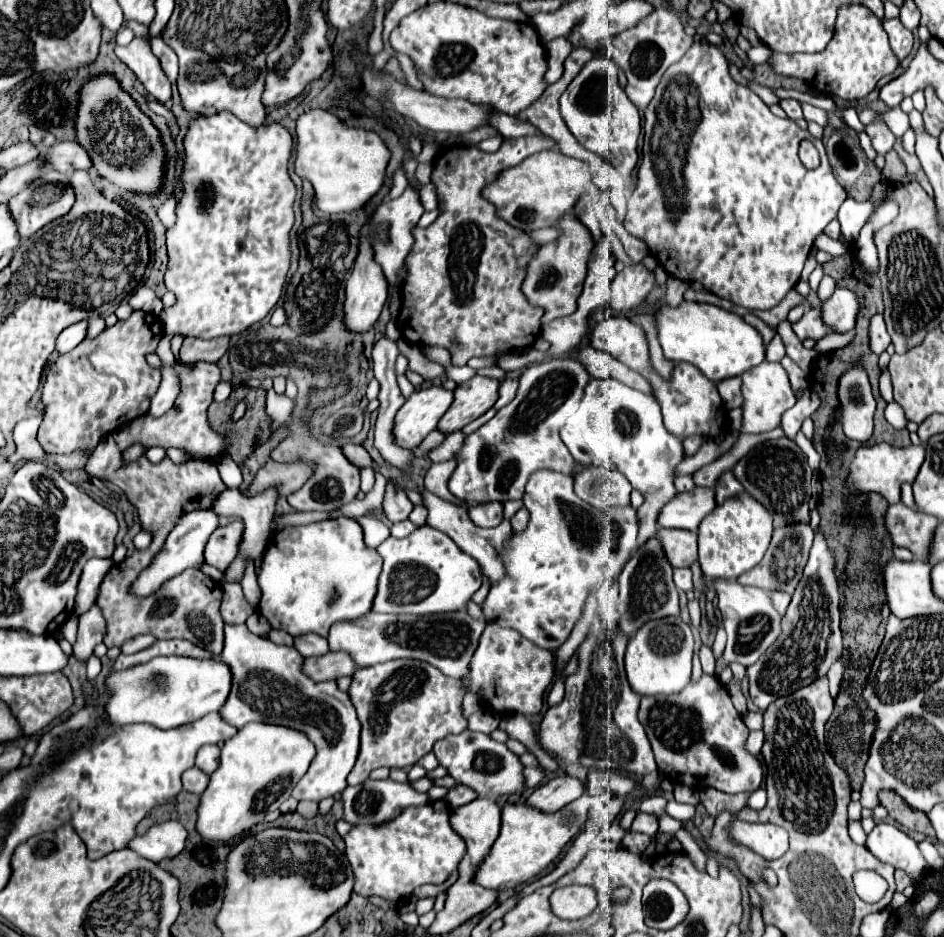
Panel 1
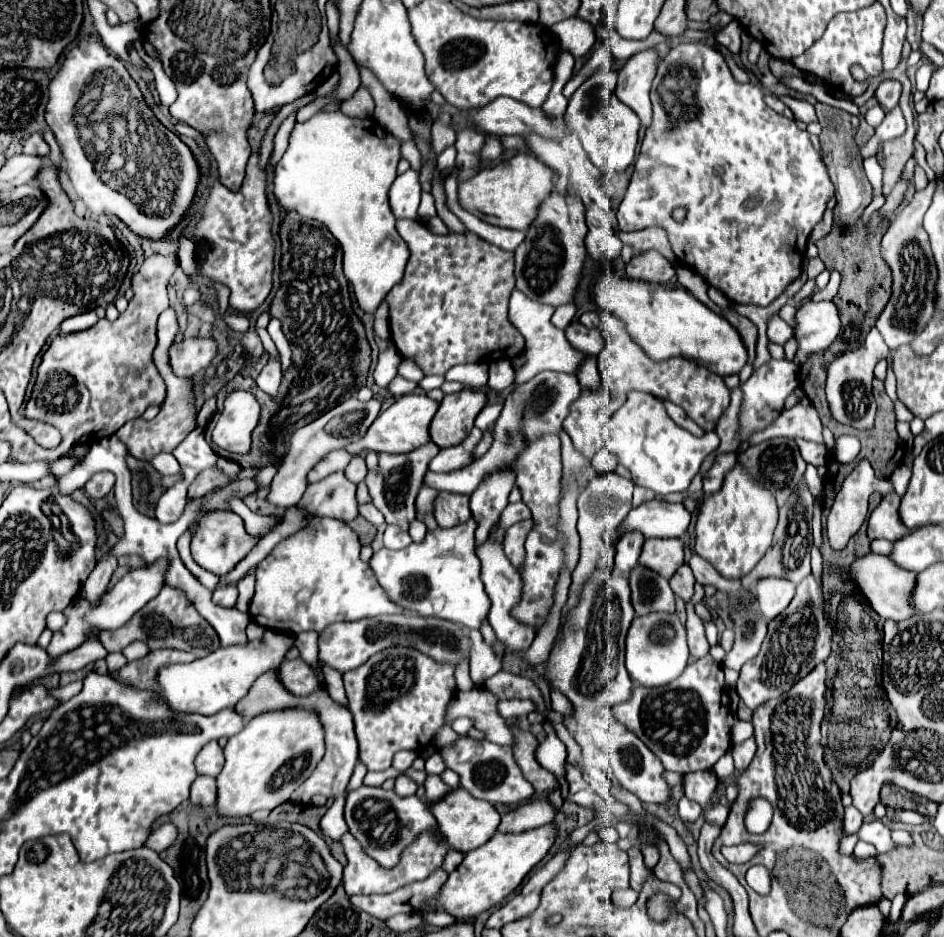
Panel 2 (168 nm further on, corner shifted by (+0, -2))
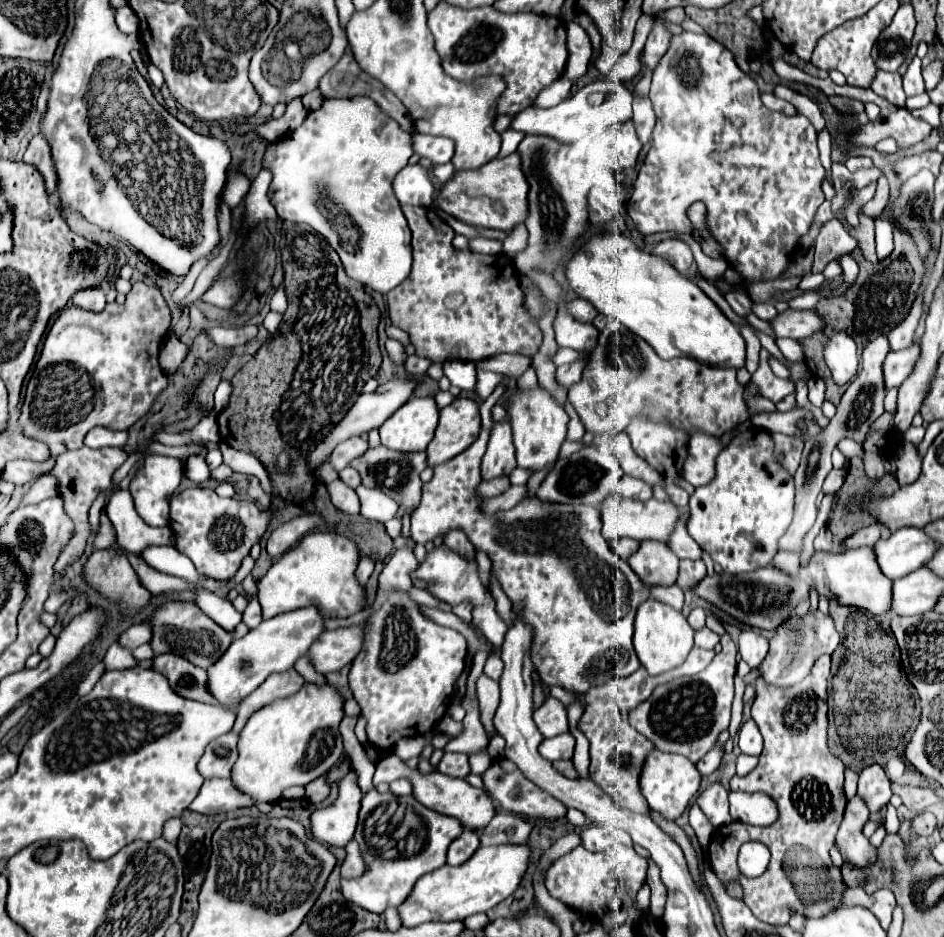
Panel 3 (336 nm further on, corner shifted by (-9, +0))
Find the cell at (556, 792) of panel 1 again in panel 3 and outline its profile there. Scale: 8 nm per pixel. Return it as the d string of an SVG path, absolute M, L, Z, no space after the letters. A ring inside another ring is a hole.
M499 813L481 831L481 845L501 845L501 843L525 843L533 831L533 823L517 817L513 813Z

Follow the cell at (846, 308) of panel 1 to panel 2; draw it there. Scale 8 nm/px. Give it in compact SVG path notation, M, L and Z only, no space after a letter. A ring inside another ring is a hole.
M804 301L794 315L794 339L798 343L798 353L794 363L800 365L810 353L824 351L840 333L840 317L832 301Z

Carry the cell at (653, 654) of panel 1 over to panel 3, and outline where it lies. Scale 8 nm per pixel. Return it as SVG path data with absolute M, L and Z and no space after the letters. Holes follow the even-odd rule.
M647 599L637 609L633 645L635 645L641 665L651 675L661 675L661 673L667 673L669 669L677 669L677 665L685 663L685 657L693 649L693 633L695 631L691 629L691 625L687 623L687 619L683 617L681 611L675 611L673 607L663 605L659 601Z

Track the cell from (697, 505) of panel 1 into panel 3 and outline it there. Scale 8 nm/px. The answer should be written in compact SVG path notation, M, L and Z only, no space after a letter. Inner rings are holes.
M611 495L607 497L607 501L601 503L603 537L607 541L615 541L619 537L641 539L639 533L647 533L647 539L665 541L673 533L673 527L677 525L679 517L681 517L681 509L673 501L657 501L655 497L649 501L629 501L629 499L619 499L617 495Z

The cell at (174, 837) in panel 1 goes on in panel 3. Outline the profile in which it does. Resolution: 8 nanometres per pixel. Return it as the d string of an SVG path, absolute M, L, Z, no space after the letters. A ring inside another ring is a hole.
M171 819L169 823L165 823L163 827L163 837L169 841L169 843L177 843L177 837L181 833L181 819Z

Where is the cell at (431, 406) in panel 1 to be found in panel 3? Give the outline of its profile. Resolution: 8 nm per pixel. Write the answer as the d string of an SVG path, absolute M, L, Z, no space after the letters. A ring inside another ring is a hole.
M413 397L401 405L383 425L381 443L395 451L425 451L435 435L439 407L433 397Z

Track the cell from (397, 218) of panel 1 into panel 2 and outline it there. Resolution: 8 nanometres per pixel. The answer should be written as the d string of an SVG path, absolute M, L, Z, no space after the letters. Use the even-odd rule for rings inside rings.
M408 169L406 173L398 175L388 191L388 203L396 219L416 219L418 205L420 205L420 183L418 173Z

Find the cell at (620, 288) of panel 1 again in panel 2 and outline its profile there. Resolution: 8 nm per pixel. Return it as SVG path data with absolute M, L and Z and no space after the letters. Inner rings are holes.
M644 251L630 259L630 263L626 265L626 275L630 279L668 283L676 275L676 269L674 263L660 255L658 251Z

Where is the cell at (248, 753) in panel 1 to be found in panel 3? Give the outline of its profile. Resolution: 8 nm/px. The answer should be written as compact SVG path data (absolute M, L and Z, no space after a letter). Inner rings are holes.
M305 683L299 693L261 707L251 715L239 735L239 759L233 767L231 781L257 803L275 803L287 787L307 785L325 775L343 753L339 735L341 717L343 699L331 685L317 687Z

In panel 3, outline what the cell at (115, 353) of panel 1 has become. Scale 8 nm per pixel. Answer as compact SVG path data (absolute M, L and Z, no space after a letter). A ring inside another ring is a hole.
M133 283L131 293L123 305L109 303L103 313L91 313L77 307L67 307L55 319L35 371L29 379L25 403L21 409L19 423L25 435L43 441L51 449L51 457L65 451L81 449L83 437L93 427L107 427L114 431L129 429L131 423L139 421L149 413L155 399L167 389L167 375L159 367L161 341L171 329L171 309L155 285Z

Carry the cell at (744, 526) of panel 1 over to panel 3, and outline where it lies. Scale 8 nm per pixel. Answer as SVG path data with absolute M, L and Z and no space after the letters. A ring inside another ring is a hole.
M751 427L719 453L715 479L691 495L689 535L725 573L737 575L767 567L777 553L779 537L791 525L793 495L793 477L773 459L771 433Z

